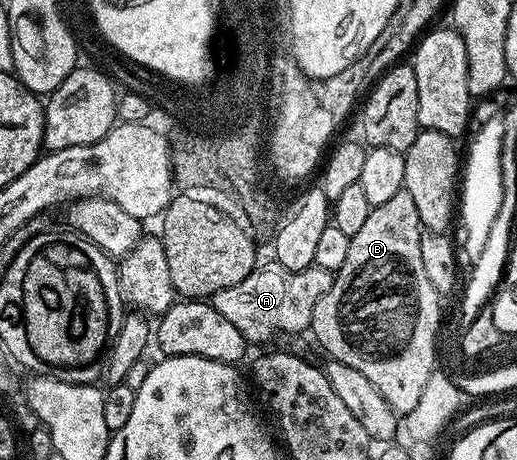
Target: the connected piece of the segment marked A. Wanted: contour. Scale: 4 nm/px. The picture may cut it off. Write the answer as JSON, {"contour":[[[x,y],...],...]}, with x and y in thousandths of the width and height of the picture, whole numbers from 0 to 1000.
{"contour":[[[520,567],[520,578],[497,576],[491,587],[464,617],[451,624],[431,626],[406,648],[406,663],[422,678],[429,678],[429,689],[445,696],[460,722],[468,722],[474,746],[515,743],[524,746],[534,724],[582,724],[594,720],[603,704],[607,687],[607,661],[631,635],[638,635],[642,624],[644,589],[627,587],[615,576],[602,578],[590,587],[555,587],[545,583],[534,567]]]}

